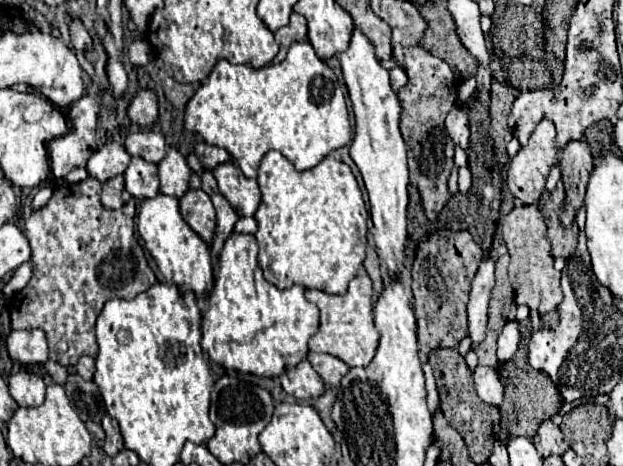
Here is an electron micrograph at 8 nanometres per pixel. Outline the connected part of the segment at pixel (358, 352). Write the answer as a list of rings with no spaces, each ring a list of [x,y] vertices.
[[[363,271],[349,283],[349,291],[345,295],[329,295],[317,289],[309,289],[307,299],[321,309],[321,327],[309,341],[309,351],[329,353],[345,361],[349,367],[367,367],[377,351],[379,333],[373,325],[373,303],[371,303],[371,279]]]

